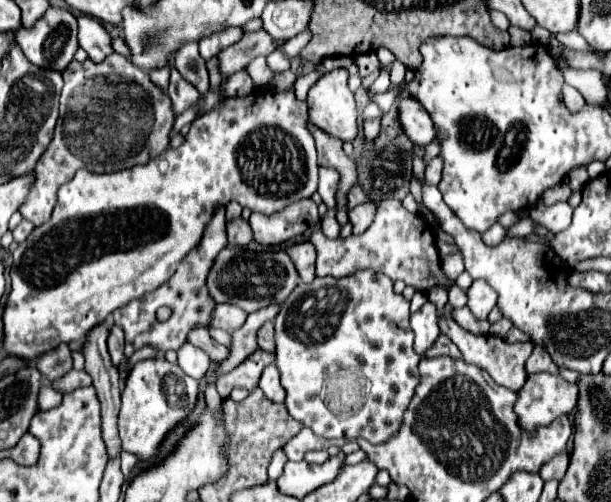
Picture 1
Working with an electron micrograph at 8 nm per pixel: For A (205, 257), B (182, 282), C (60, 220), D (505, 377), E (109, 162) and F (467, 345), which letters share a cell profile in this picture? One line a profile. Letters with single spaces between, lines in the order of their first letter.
A B
C
D F
E

